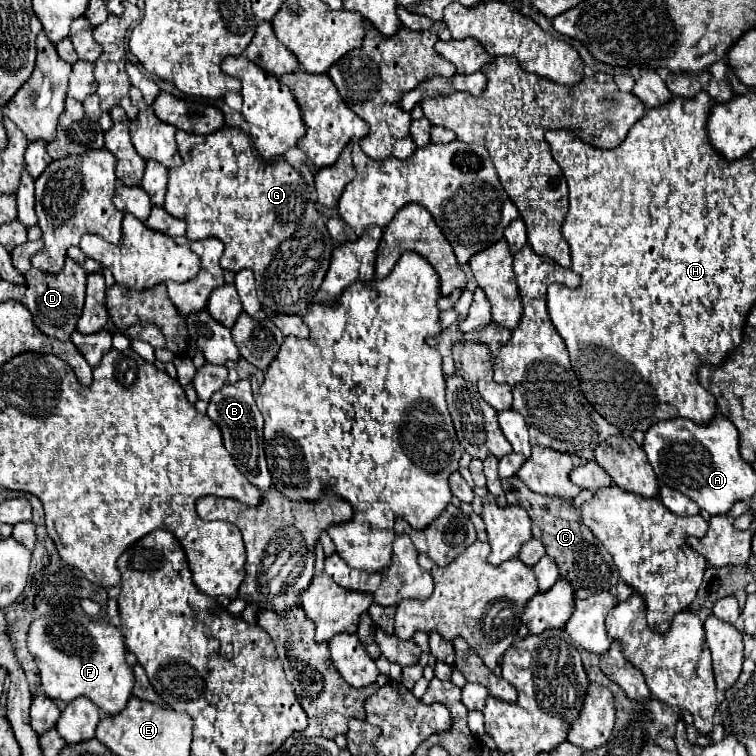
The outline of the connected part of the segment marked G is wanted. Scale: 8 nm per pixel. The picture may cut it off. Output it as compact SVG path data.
M223 126L211 134L177 130L177 150L183 158L183 166L169 170L169 186L163 208L171 216L187 222L187 238L199 240L213 236L225 244L221 268L231 272L239 272L243 268L253 270L259 302L265 308L275 314L303 314L329 268L333 242L301 172L283 158L275 162L259 158L251 144L251 136L237 126Z

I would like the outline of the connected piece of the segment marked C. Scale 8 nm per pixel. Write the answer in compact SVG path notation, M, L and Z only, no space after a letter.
M517 476L505 478L503 490L505 490L509 504L519 504L529 512L531 524L533 524L533 536L543 540L545 550L551 558L555 558L561 576L571 582L575 598L599 594L599 592L609 590L611 586L615 586L619 582L619 570L617 570L611 554L593 536L593 532L583 524L581 510L575 508L569 500L537 494L537 492L529 490L523 484L523 480L519 480Z

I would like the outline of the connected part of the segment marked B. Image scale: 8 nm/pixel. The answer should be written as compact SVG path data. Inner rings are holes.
M237 380L235 384L225 384L219 392L215 392L209 400L207 416L219 426L223 434L223 442L227 452L233 456L237 468L245 474L245 478L255 484L261 492L271 486L271 472L265 462L263 448L263 416L253 400L249 380Z

